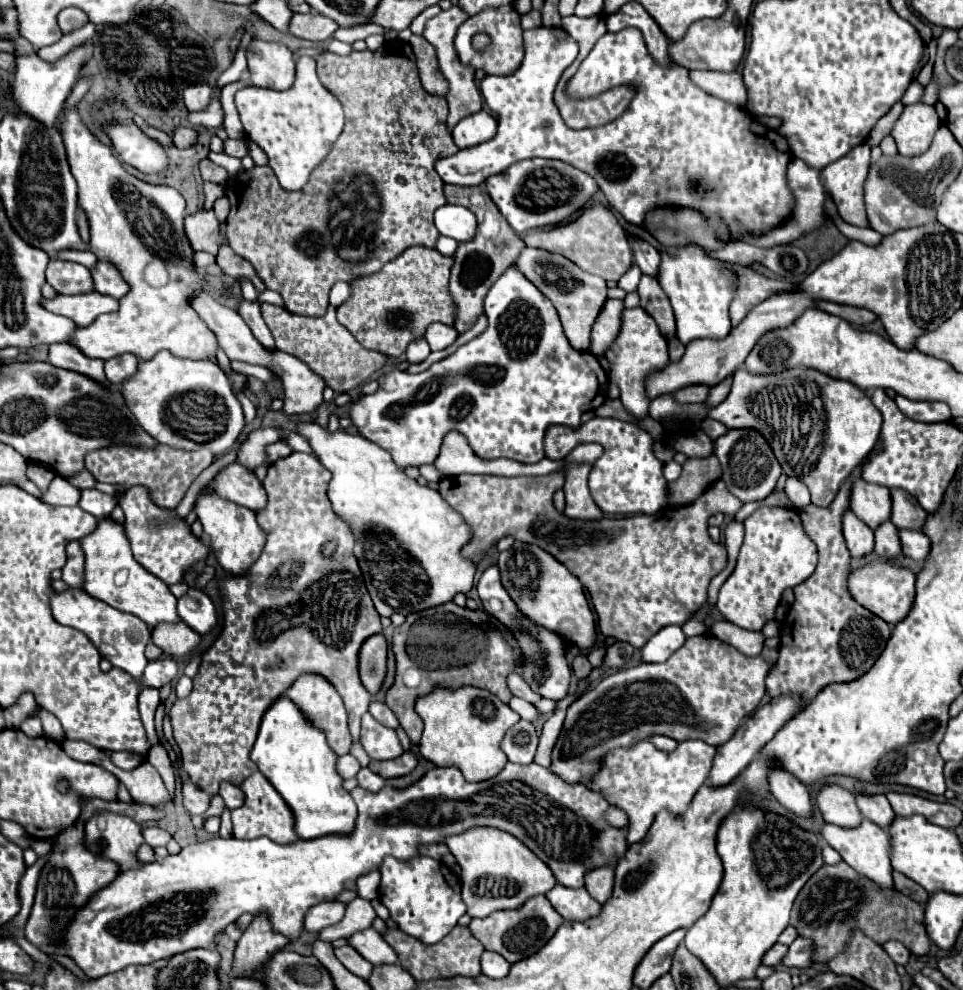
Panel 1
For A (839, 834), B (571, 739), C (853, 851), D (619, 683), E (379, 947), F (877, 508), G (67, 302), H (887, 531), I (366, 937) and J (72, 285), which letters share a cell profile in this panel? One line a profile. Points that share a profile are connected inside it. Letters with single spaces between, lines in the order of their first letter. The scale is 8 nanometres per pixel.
A C
B D
E I
F
G
H
J

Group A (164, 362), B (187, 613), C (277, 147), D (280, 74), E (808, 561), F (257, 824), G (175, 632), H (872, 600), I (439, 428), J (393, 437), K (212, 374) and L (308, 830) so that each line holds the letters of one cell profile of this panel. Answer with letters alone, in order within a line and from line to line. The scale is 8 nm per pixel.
A K
B
C
D
E
F
G
H
I J
L

